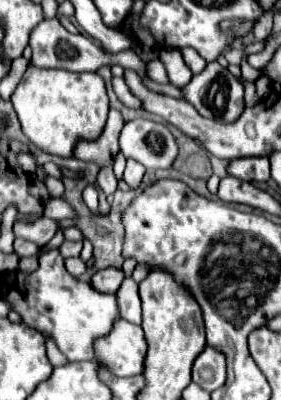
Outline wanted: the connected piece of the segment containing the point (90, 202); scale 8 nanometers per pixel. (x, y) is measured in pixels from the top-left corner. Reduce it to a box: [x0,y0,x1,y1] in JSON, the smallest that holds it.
[83,184,99,215]

